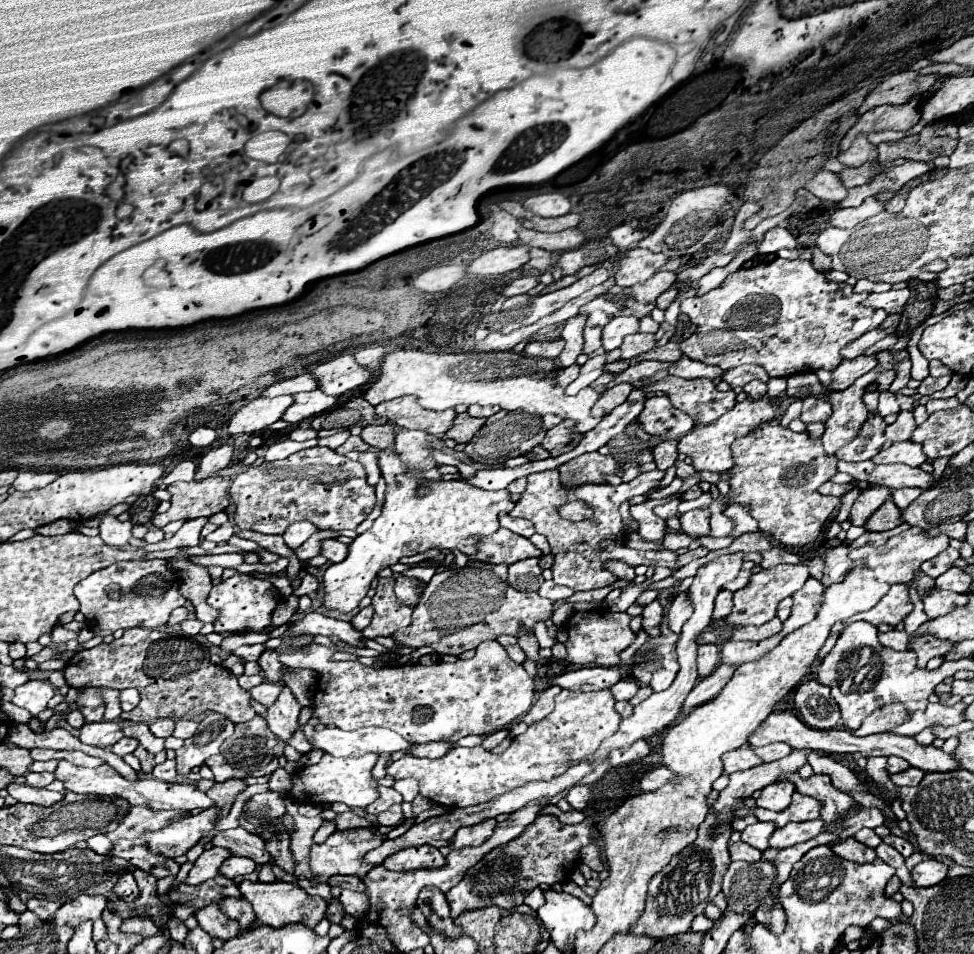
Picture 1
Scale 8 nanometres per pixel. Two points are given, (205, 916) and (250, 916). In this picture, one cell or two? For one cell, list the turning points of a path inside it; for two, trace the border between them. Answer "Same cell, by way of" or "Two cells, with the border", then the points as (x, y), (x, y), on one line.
Two cells, with the border (217, 904), (217, 906), (230, 919), (239, 922), (239, 928), (243, 929), (245, 932)

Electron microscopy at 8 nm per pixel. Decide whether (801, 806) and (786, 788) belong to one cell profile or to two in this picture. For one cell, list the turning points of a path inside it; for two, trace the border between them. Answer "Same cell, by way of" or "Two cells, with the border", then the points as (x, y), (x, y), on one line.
Two cells, with the border (756, 806), (761, 807), (762, 809), (769, 809), (770, 811), (784, 811), (784, 809), (787, 809), (792, 804), (793, 794), (795, 792)

